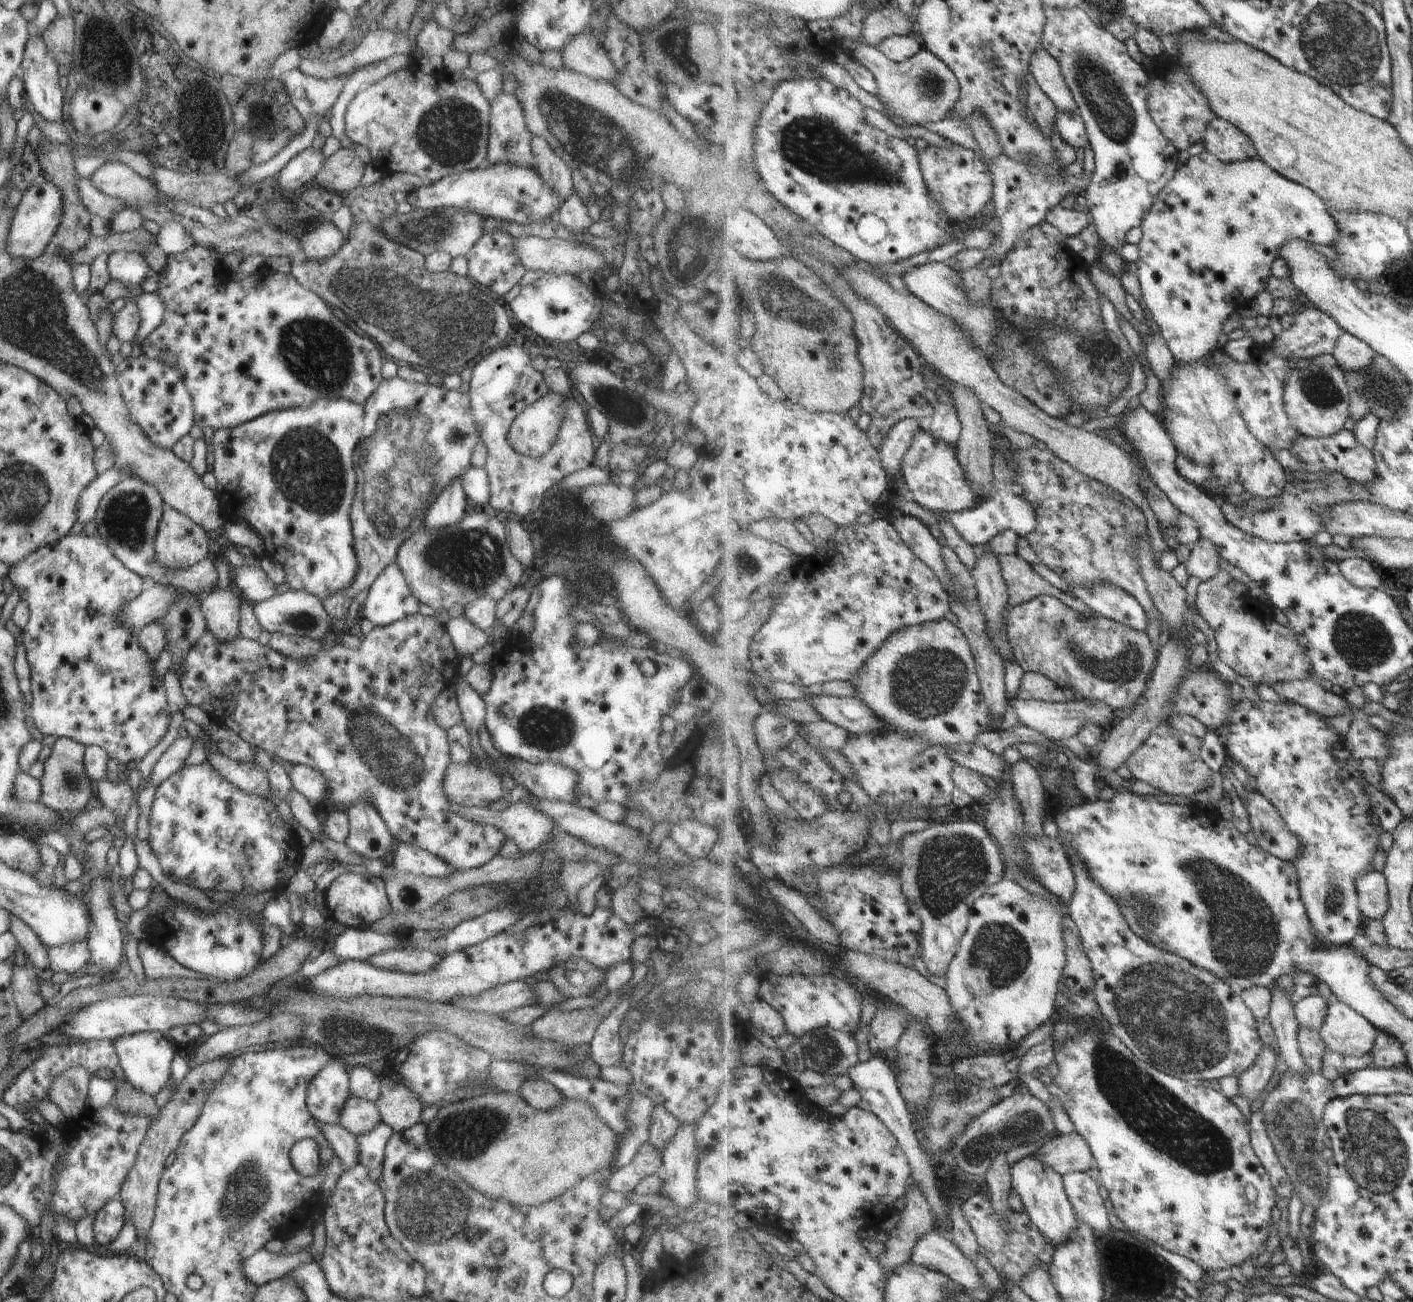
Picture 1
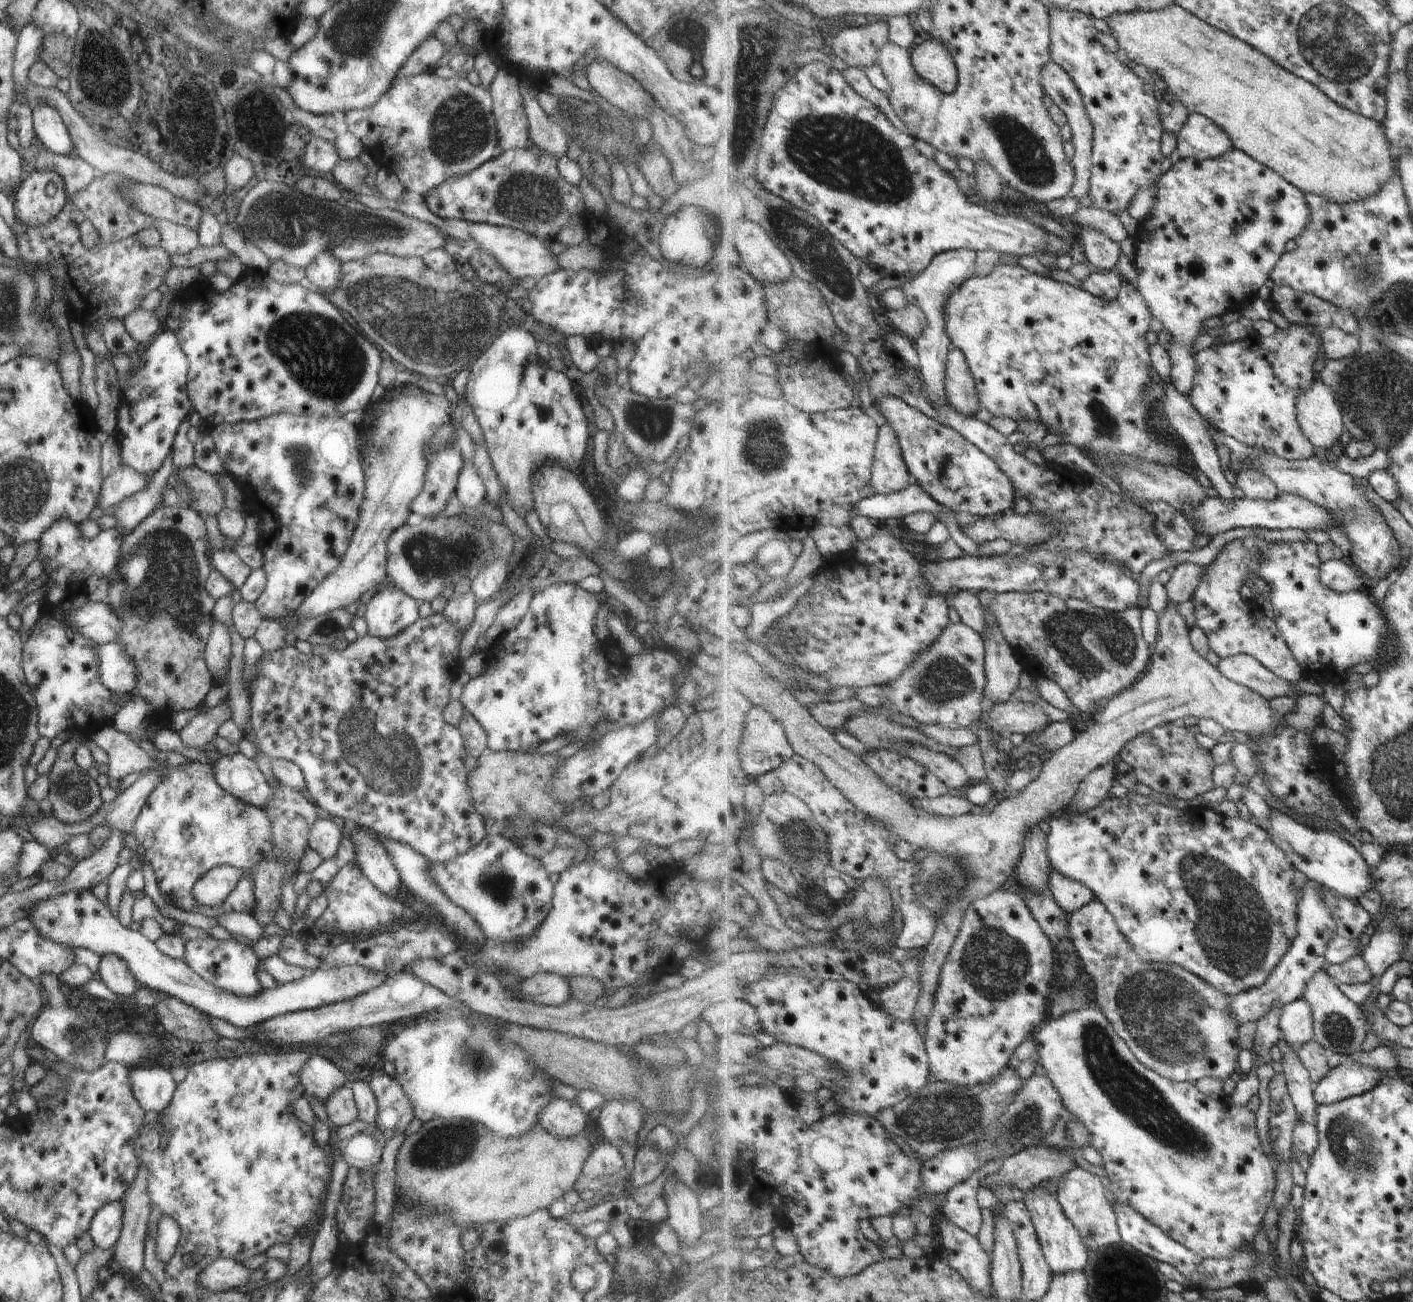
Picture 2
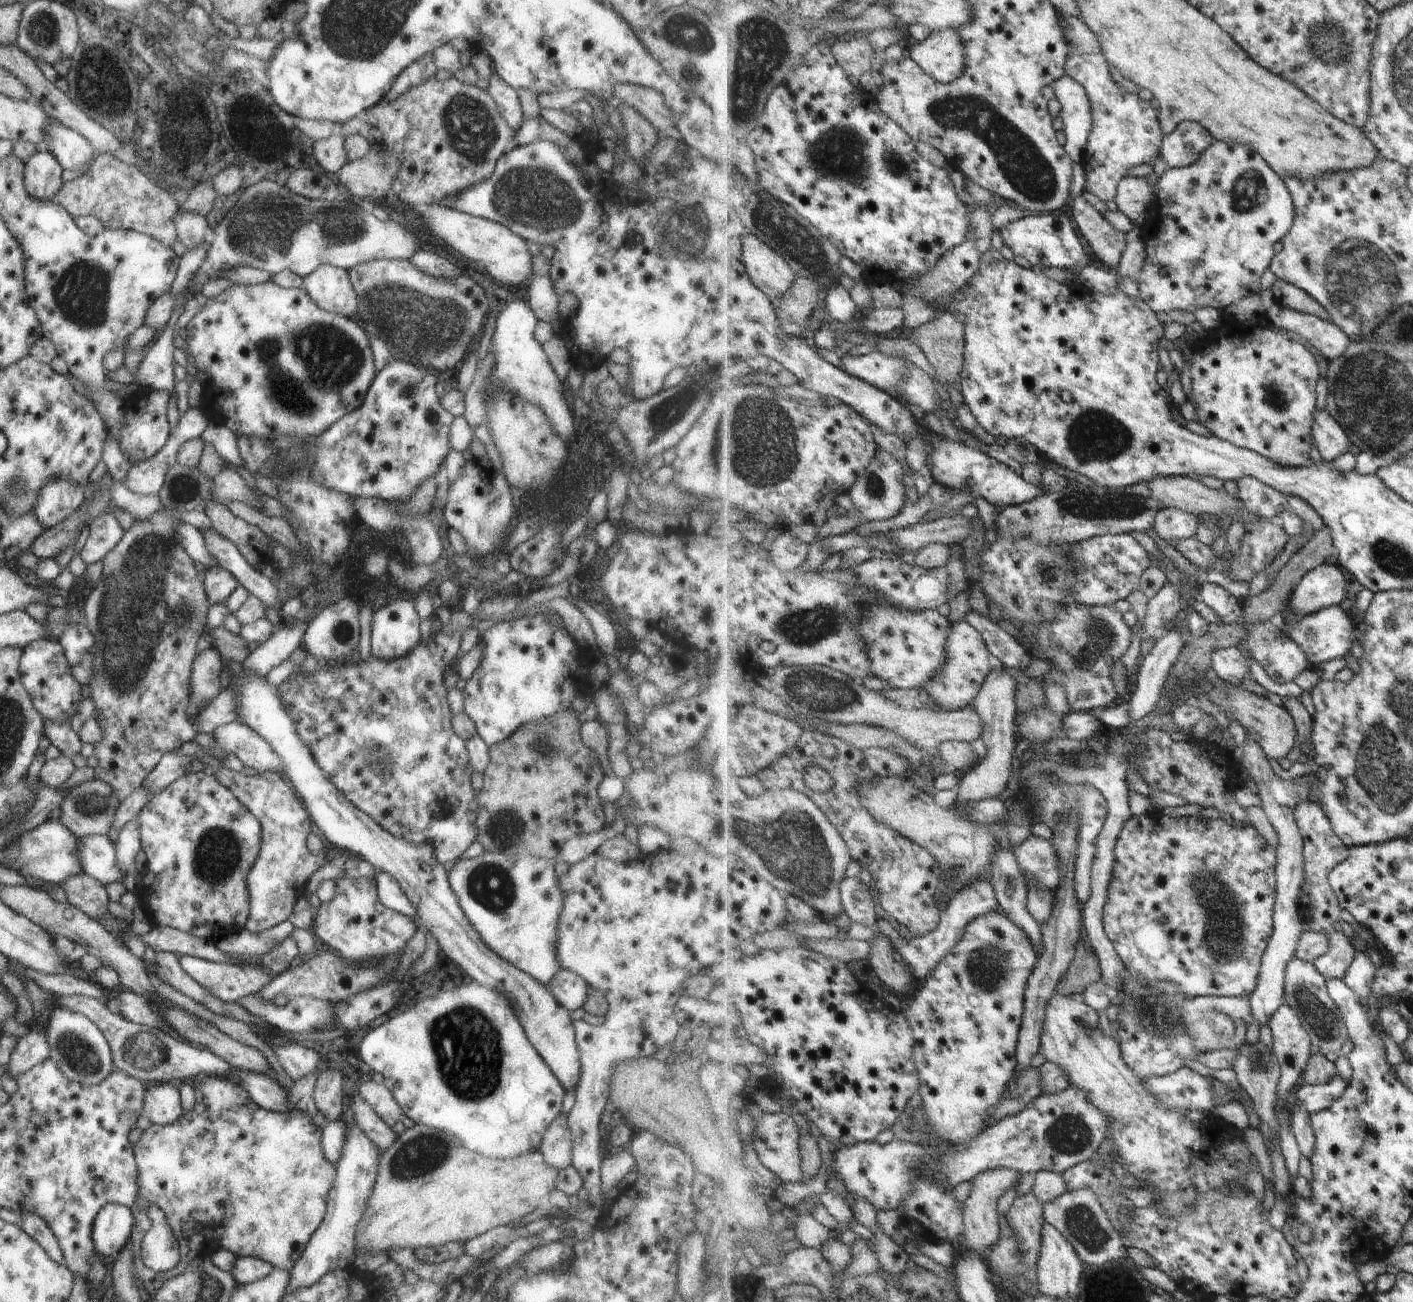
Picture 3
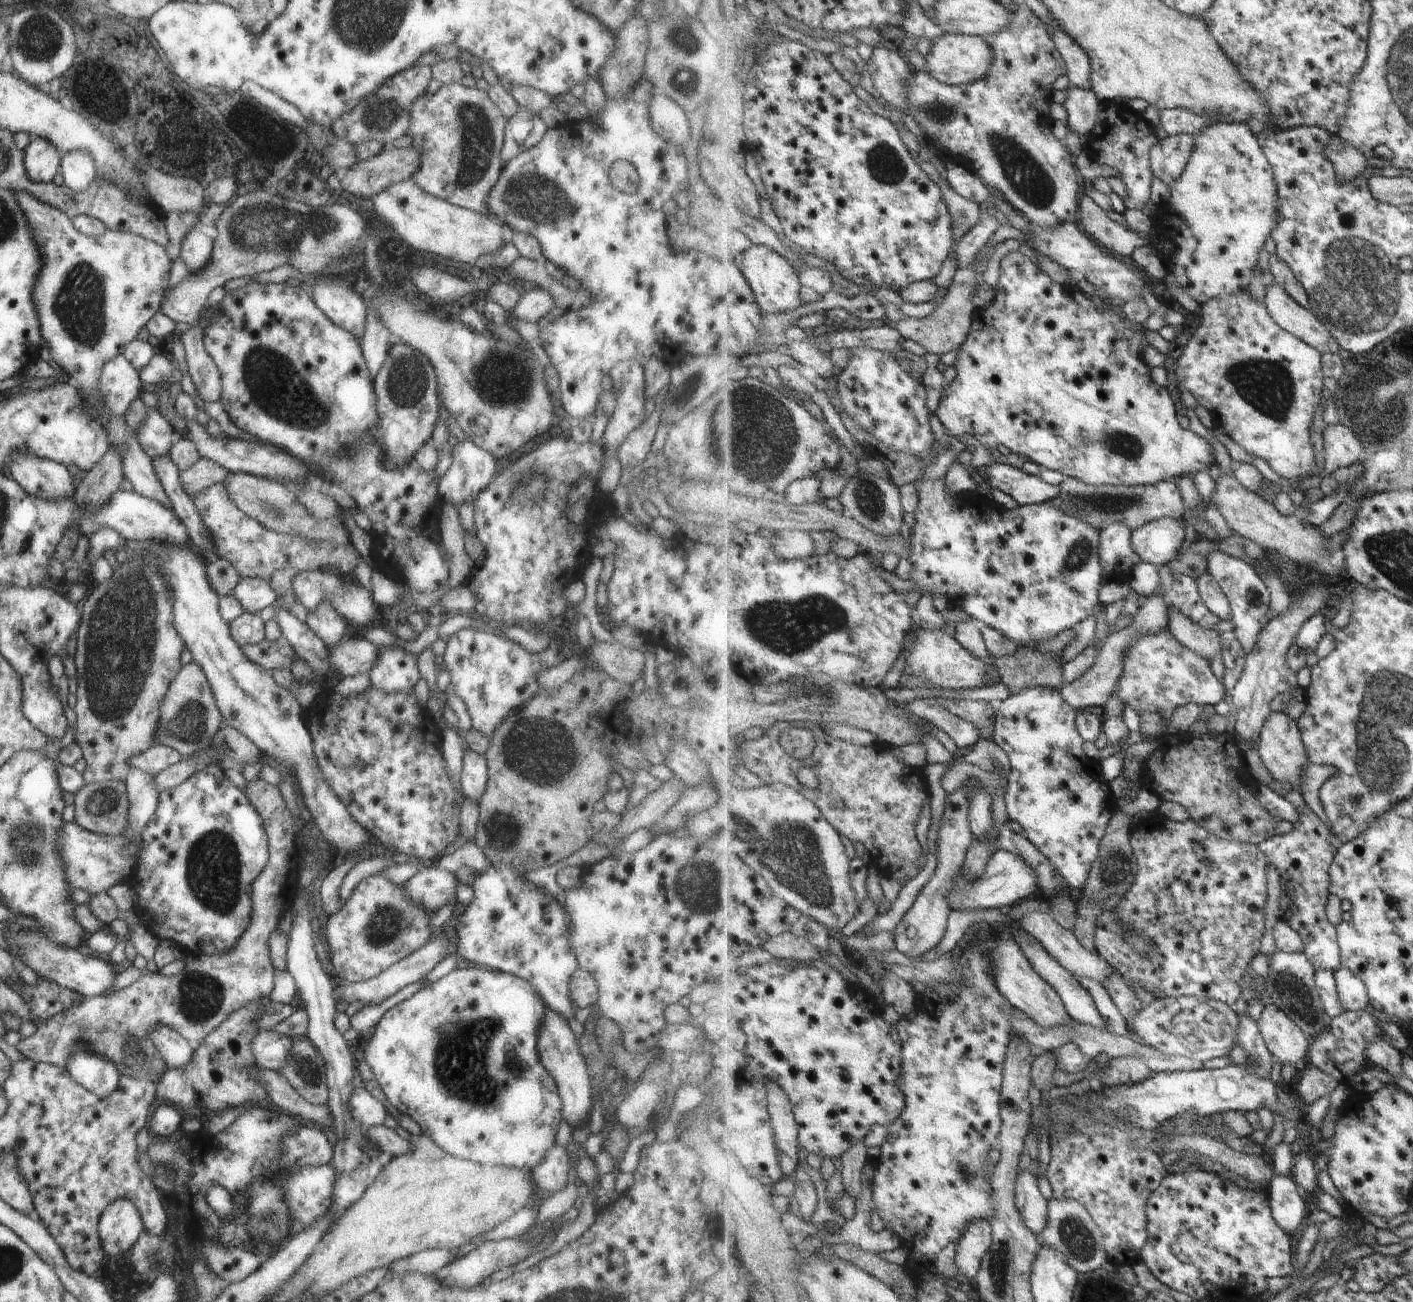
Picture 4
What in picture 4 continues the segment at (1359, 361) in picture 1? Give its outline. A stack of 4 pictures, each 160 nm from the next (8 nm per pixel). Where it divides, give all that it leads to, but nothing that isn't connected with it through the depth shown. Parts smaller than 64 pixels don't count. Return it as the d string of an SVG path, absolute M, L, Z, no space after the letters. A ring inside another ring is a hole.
M1276 283L1266 286L1264 305L1273 320L1283 330L1289 331L1303 342L1309 343L1321 354L1325 354L1325 352L1339 354L1341 352L1342 346L1323 324L1322 319L1313 311L1301 306L1301 303L1298 303L1282 286Z

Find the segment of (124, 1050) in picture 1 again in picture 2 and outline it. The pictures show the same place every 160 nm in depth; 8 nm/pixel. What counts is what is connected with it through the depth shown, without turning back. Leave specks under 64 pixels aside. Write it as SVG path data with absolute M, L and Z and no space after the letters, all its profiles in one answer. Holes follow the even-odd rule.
M164 1063L128 1068L128 1079L135 1100L147 1112L162 1111L170 1101L176 1084Z

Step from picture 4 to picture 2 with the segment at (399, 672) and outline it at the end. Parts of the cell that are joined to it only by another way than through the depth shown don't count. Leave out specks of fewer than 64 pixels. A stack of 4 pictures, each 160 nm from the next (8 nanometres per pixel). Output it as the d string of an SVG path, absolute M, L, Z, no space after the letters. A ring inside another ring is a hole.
M393 584L383 585L365 604L366 631L374 637L392 637L417 620L421 603Z

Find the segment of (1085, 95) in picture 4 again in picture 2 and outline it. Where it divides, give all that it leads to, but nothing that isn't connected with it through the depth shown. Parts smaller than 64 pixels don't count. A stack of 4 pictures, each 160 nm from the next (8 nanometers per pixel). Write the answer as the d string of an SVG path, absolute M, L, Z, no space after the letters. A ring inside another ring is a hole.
M1051 60L1041 69L1043 81L1043 90L1050 97L1052 102L1064 113L1066 120L1072 130L1071 142L1074 146L1075 154L1073 156L1073 166L1076 170L1076 184L1072 188L1071 196L1083 198L1089 194L1089 176L1092 175L1092 154L1093 154L1093 139L1094 126L1091 122L1089 113L1086 109L1086 104L1083 102L1083 95L1079 92L1073 79L1069 73L1055 61Z

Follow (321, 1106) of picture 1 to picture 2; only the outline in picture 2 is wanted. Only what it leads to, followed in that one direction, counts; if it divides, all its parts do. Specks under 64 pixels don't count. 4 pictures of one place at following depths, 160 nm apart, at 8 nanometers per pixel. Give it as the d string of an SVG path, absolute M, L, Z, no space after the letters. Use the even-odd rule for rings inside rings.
M311 1055L301 1067L299 1080L304 1094L321 1102L339 1087L348 1085L343 1072L330 1059L322 1055Z

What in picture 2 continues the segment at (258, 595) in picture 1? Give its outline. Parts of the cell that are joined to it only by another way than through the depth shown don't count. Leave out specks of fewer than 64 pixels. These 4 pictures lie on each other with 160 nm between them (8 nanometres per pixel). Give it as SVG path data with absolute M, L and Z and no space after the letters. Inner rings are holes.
M209 548L208 557L212 568L218 570L235 590L245 582L248 573L252 571L229 549Z

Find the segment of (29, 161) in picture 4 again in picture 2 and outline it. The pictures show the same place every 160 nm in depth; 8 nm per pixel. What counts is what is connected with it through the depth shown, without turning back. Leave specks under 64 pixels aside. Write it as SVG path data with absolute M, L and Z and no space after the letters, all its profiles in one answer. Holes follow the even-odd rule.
M34 168L14 190L12 208L17 221L36 227L61 216L67 200L59 173Z

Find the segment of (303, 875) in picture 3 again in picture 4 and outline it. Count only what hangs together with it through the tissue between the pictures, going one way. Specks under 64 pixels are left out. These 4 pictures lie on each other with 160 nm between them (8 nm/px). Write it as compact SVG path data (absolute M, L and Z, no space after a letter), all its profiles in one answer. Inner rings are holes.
M257 779L246 781L244 793L247 800L261 817L268 842L268 858L262 866L261 872L250 884L251 912L248 925L239 935L239 938L225 952L214 955L195 954L187 955L183 961L183 969L176 975L163 976L158 973L145 974L133 983L111 994L110 996L97 995L86 997L82 1004L55 1013L41 1024L35 1032L27 1037L22 1037L14 1046L25 1059L36 1063L47 1063L63 1067L69 1053L79 1044L87 1044L98 1055L108 1058L115 1066L127 1055L127 1044L131 1038L147 1038L148 1030L153 1030L157 1025L165 1025L171 1030L187 1039L193 1046L199 1044L209 1031L212 1031L227 1015L247 1001L264 999L273 988L273 965L268 953L267 939L283 914L290 910L297 891L297 875L300 869L300 850L296 845L297 833L293 827L294 820L285 805L285 801L277 789L275 781Z

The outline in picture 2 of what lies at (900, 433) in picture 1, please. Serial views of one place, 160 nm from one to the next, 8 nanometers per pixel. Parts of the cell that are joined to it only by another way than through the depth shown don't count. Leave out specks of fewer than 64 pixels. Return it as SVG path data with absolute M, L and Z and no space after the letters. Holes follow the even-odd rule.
M891 423L880 426L872 472L872 486L876 494L886 495L911 486L910 472L903 449Z

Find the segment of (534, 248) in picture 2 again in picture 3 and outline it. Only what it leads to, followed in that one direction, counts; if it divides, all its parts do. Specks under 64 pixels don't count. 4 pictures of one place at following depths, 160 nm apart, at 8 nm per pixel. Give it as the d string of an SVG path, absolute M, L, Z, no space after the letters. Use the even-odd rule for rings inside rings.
M441 203L438 206L433 204L428 212L418 210L417 214L427 222L431 232L463 256L465 262L481 262L496 282L503 282L505 286L516 285L532 275L532 256L527 251L525 240L506 226L489 219L459 213Z

